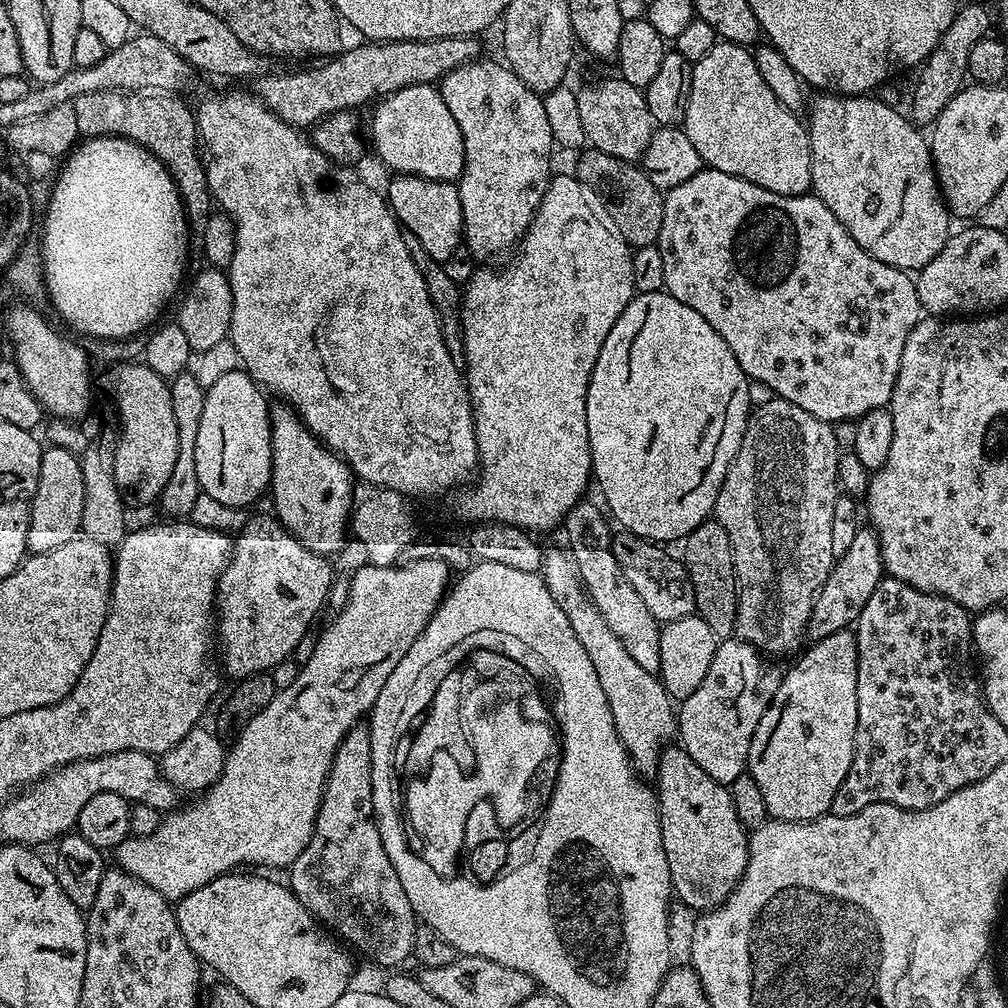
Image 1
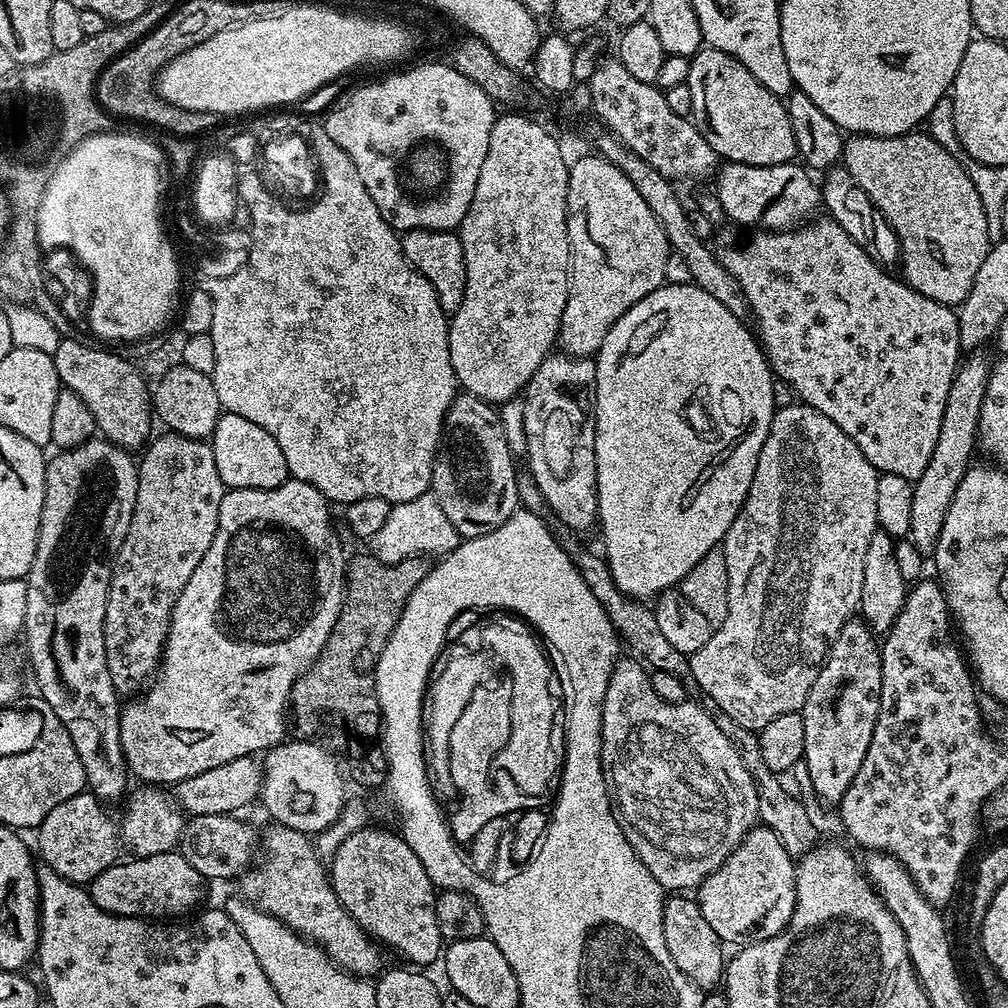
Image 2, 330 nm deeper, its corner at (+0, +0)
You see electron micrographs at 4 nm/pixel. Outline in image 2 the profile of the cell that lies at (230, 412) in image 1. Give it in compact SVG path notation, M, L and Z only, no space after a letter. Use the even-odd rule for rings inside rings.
M221 411L210 443L225 489L270 490L282 486L290 479L282 446L278 446L278 442L274 442L274 438L270 438L262 426L250 422L250 418L242 418L242 414Z

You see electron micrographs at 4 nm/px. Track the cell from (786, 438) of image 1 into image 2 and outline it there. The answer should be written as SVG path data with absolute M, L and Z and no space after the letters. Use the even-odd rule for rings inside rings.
M795 402L785 409L777 409L770 422L770 430L766 434L766 442L762 442L762 450L758 454L758 466L754 466L754 482L750 482L750 490L746 494L740 513L734 518L730 530L724 535L723 549L726 554L726 574L728 575L728 593L730 594L730 610L726 614L726 622L722 622L712 633L710 642L702 646L702 650L693 652L690 659L692 670L698 685L738 723L751 732L759 733L766 722L774 722L778 714L800 712L806 702L806 694L810 694L810 686L814 686L814 678L818 678L820 667L828 656L834 638L838 638L838 630L846 626L848 620L857 615L862 598L862 565L866 562L866 546L870 538L878 530L878 473L870 462L866 462L866 454L854 446L854 442L826 414L818 414L808 404Z

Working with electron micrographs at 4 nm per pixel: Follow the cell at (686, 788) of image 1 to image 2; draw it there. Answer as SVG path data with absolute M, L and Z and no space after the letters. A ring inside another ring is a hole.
M765 826L750 829L718 870L698 889L698 903L714 934L728 946L743 946L777 936L790 922L796 905L796 864L778 834Z

